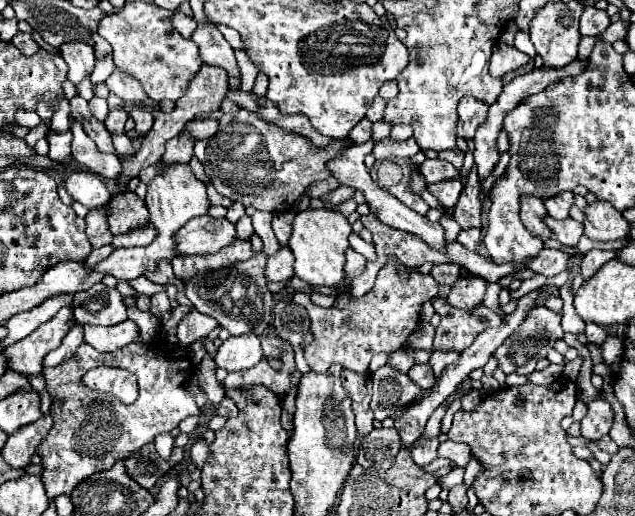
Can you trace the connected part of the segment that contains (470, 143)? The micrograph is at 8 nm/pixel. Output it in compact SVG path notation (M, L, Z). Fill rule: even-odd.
M472 139L467 140L467 146L468 146L468 150L465 154L464 163L460 170L460 176L463 185L465 185L466 183L467 175L469 174L469 171L475 166L475 161L473 156L473 152L475 149L474 141Z

